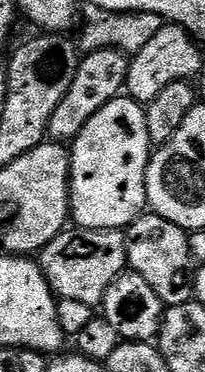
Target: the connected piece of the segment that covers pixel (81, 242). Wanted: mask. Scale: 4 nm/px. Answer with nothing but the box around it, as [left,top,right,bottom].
[37,227,128,307]

